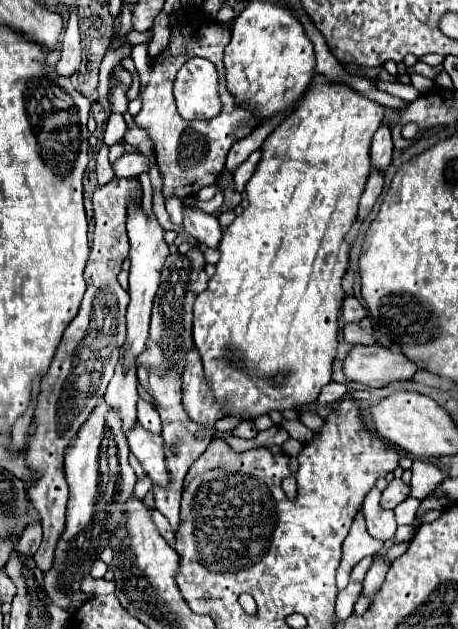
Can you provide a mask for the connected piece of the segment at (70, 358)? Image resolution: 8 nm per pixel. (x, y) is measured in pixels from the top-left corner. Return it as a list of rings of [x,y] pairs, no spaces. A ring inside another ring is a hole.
[[[116,179],[110,187],[98,187],[94,191],[94,243],[90,249],[90,259],[84,271],[86,293],[76,319],[66,327],[62,343],[54,355],[48,375],[42,379],[42,391],[36,405],[36,433],[30,437],[30,447],[26,459],[32,471],[40,475],[36,485],[28,491],[32,507],[42,517],[44,539],[34,555],[36,567],[46,573],[54,561],[56,543],[64,531],[66,523],[66,503],[68,503],[68,483],[64,477],[64,449],[76,437],[80,425],[88,419],[98,399],[104,395],[108,381],[114,375],[114,365],[118,359],[118,349],[126,339],[126,307],[128,293],[116,281],[124,259],[128,257],[128,235],[126,235],[126,199],[140,197],[142,189],[136,179]]]

